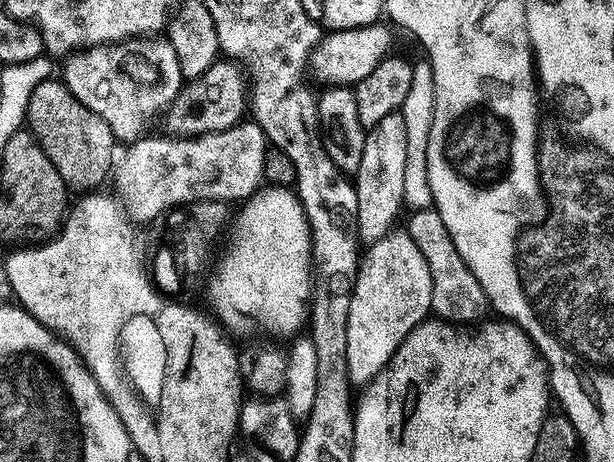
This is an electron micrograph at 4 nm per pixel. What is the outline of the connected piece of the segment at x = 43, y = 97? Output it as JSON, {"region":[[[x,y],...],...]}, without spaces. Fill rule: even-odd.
{"region":[[[59,79],[43,80],[34,87],[34,92],[30,94],[26,128],[36,137],[46,158],[50,158],[50,162],[54,162],[54,170],[58,170],[58,174],[62,174],[69,189],[94,190],[103,185],[100,183],[104,179],[105,181],[109,179],[112,170],[112,147],[118,141],[113,136],[107,122],[98,118],[98,114],[94,114],[94,110],[82,106],[82,102],[78,102],[78,98],[74,98],[72,91]]]}

